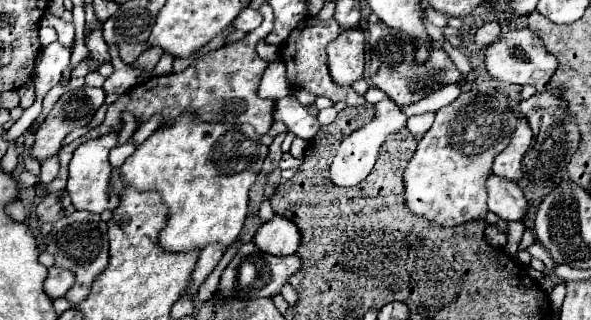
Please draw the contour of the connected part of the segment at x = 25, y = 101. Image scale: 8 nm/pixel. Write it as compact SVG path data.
M28 83L26 87L20 87L20 89L18 89L18 95L20 95L20 107L22 107L22 109L28 109L28 107L34 103L34 99L36 99L36 95L34 95L34 85Z

